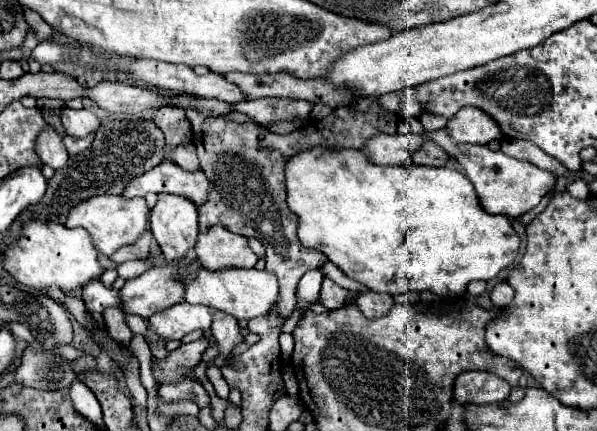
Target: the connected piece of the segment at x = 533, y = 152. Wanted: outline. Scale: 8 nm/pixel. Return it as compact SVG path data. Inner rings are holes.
M502 141L502 147L500 147L506 155L512 155L512 157L518 157L518 159L524 159L524 161L530 161L534 163L536 167L542 167L542 169L552 169L554 175L558 177L564 177L564 175L570 175L568 169L564 169L560 165L560 161L544 155L542 149L538 149L534 143L530 141Z

